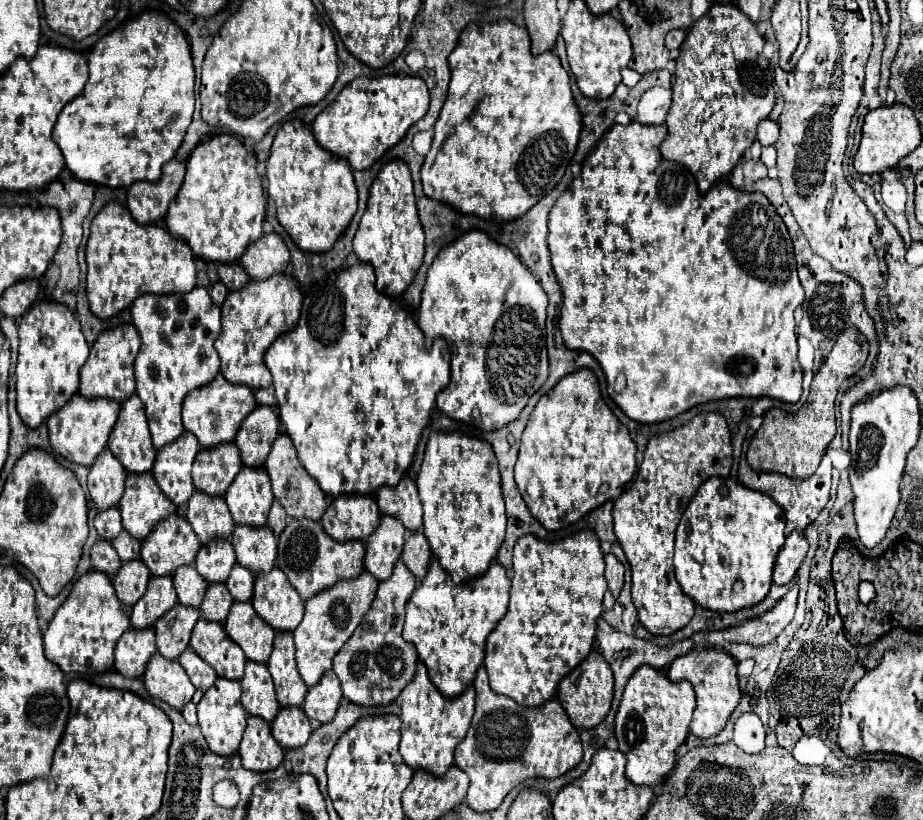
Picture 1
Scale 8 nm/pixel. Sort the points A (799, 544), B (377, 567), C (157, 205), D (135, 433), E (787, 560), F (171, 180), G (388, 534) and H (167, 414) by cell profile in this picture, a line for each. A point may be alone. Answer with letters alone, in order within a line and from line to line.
A E
B G
C F
D
H

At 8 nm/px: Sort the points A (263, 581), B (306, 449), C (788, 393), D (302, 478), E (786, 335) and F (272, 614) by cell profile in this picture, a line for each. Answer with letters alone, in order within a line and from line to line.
A F
B
C E
D

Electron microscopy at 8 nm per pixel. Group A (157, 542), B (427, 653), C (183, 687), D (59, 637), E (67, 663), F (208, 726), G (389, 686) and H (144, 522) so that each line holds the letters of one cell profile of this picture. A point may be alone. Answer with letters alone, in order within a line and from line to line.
A
B
C
D E
F
G
H

